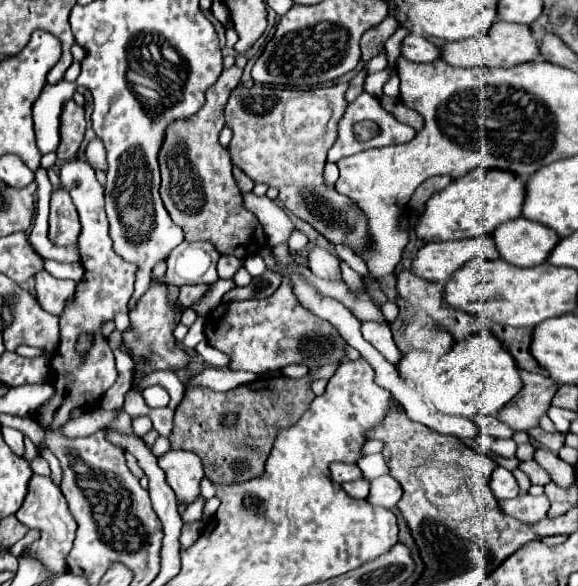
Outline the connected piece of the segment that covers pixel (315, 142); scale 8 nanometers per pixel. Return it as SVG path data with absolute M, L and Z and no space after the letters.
M255 84L253 88L237 86L237 88L231 92L229 102L227 102L227 106L225 106L225 126L229 126L231 132L233 132L233 138L231 138L231 142L229 142L229 152L231 152L231 160L233 160L233 164L235 164L237 168L241 168L253 182L257 182L257 184L267 184L267 186L277 188L277 190L279 190L279 200L285 204L285 208L287 208L291 214L295 214L297 218L309 222L309 224L311 224L321 236L325 236L331 244L345 244L345 246L349 246L355 254L363 254L363 252L369 250L369 244L371 244L371 240L369 240L369 226L367 226L365 214L361 212L361 208L359 208L351 198L339 194L333 186L327 186L325 180L323 180L323 168L325 168L325 162L327 162L327 152L329 152L331 144L337 140L337 124L339 124L339 120L343 118L345 108L347 108L347 100L345 100L347 88L349 88L349 84L337 84L337 86L331 86L331 88L315 88L314 90L300 90L295 87L275 88L275 86L269 86L269 84Z

